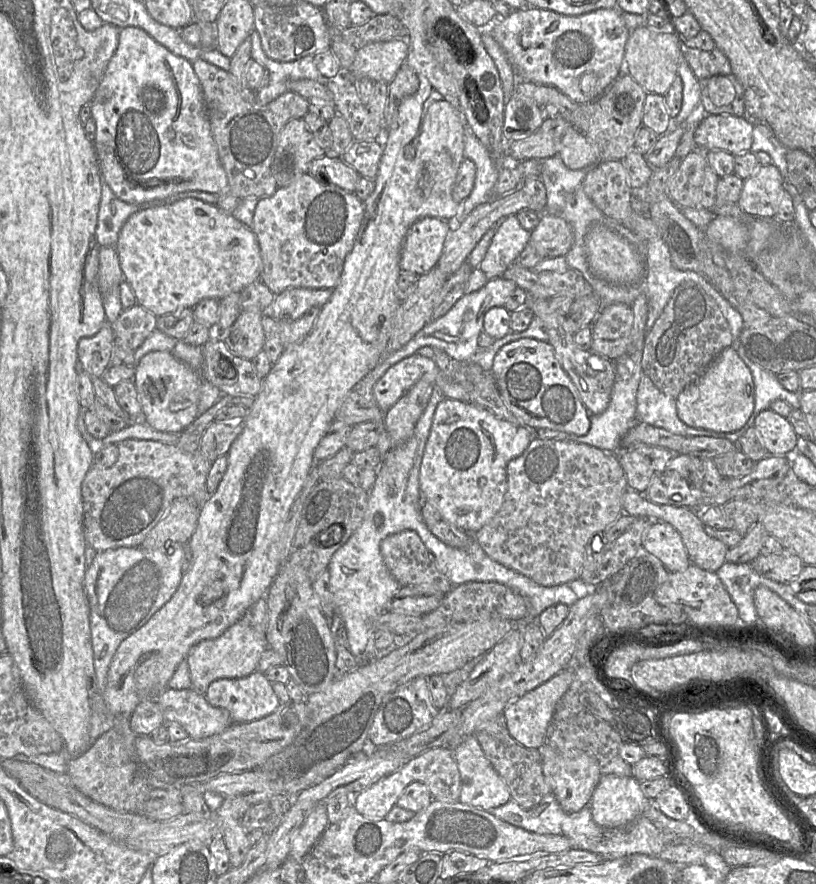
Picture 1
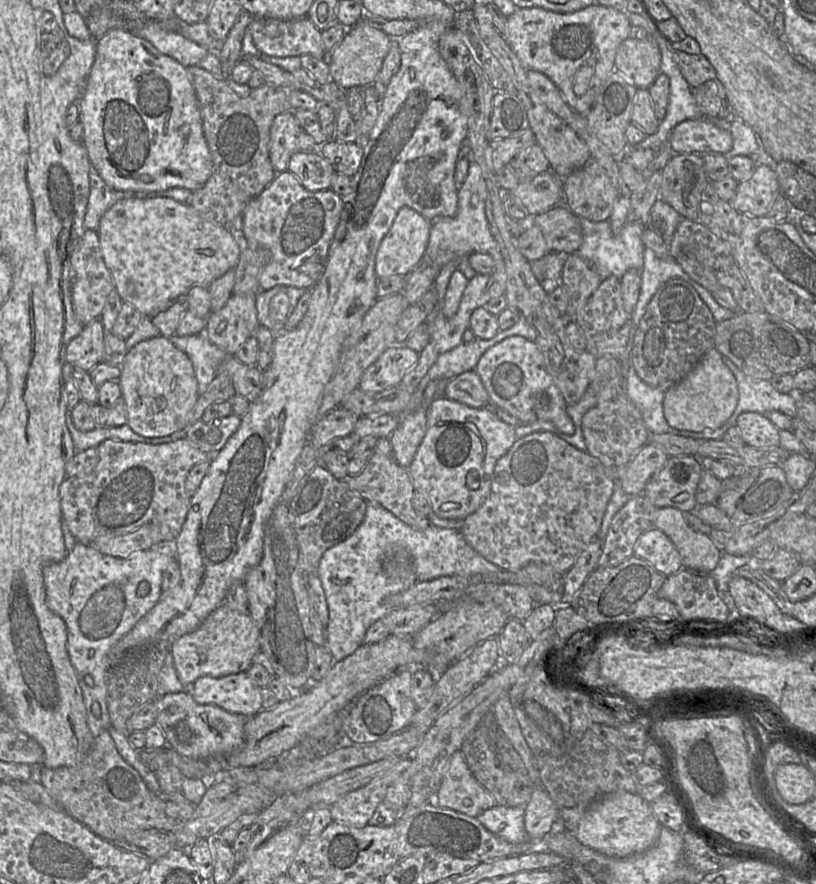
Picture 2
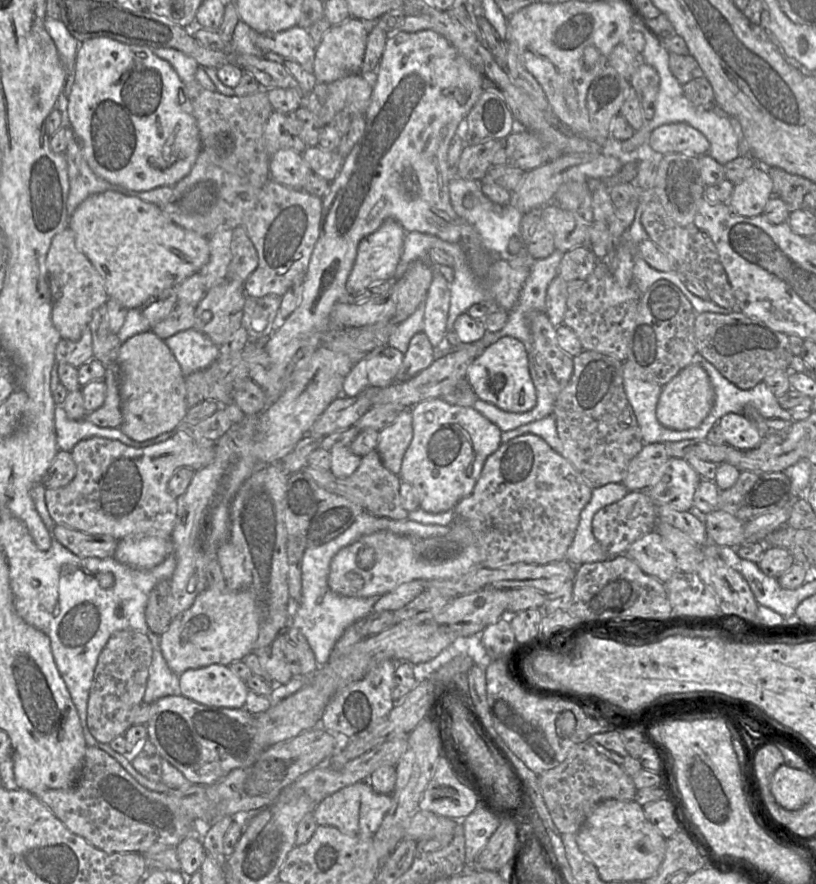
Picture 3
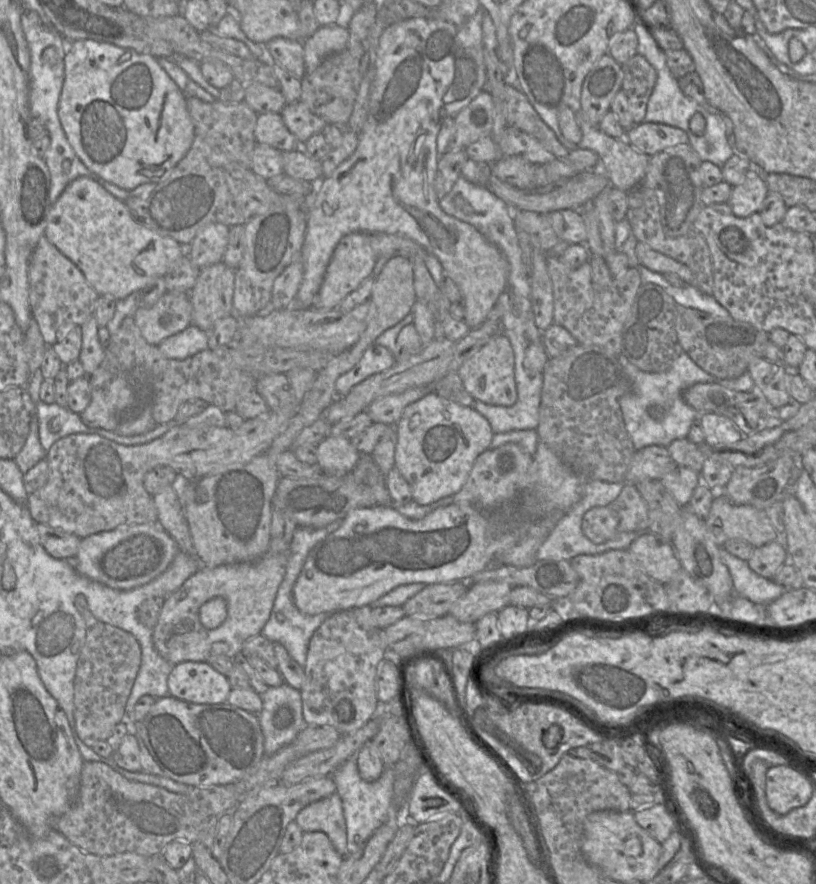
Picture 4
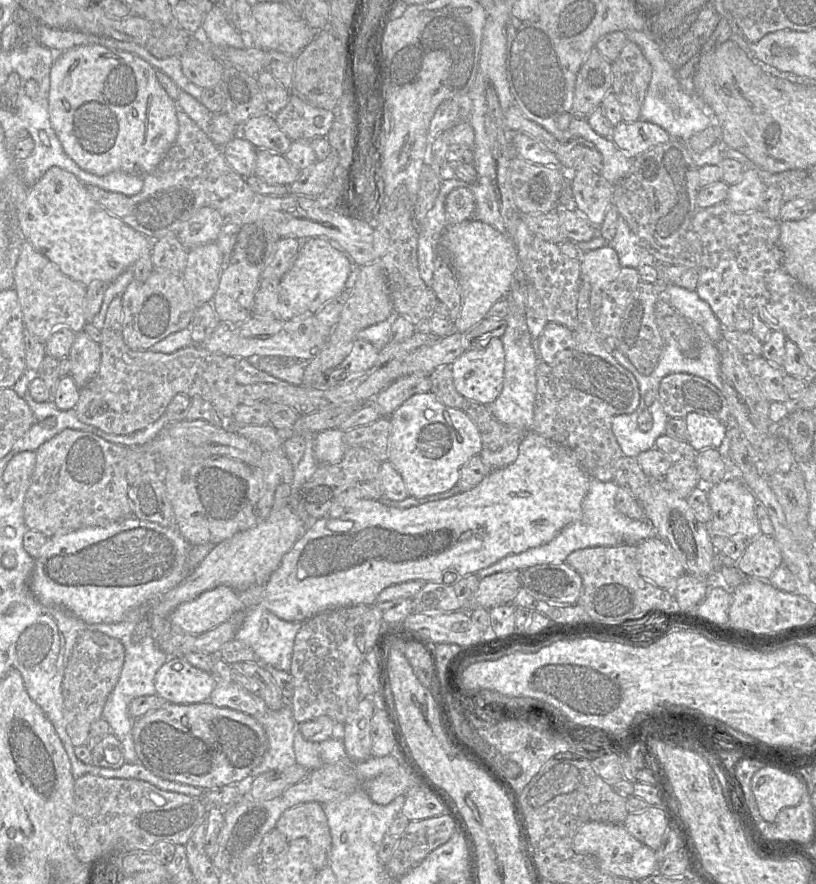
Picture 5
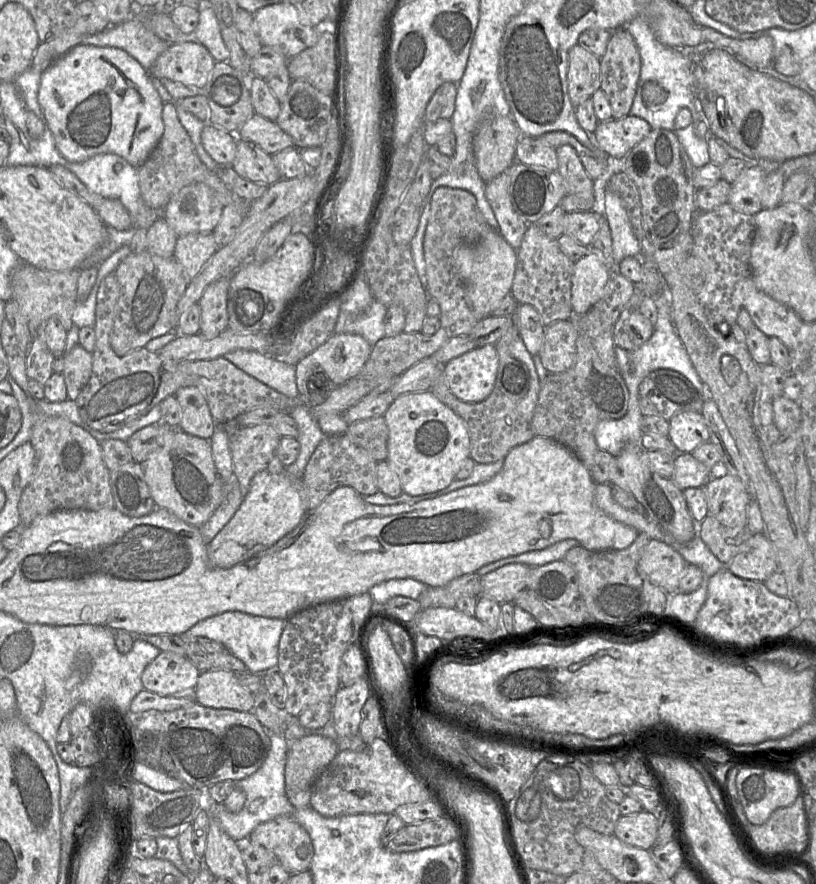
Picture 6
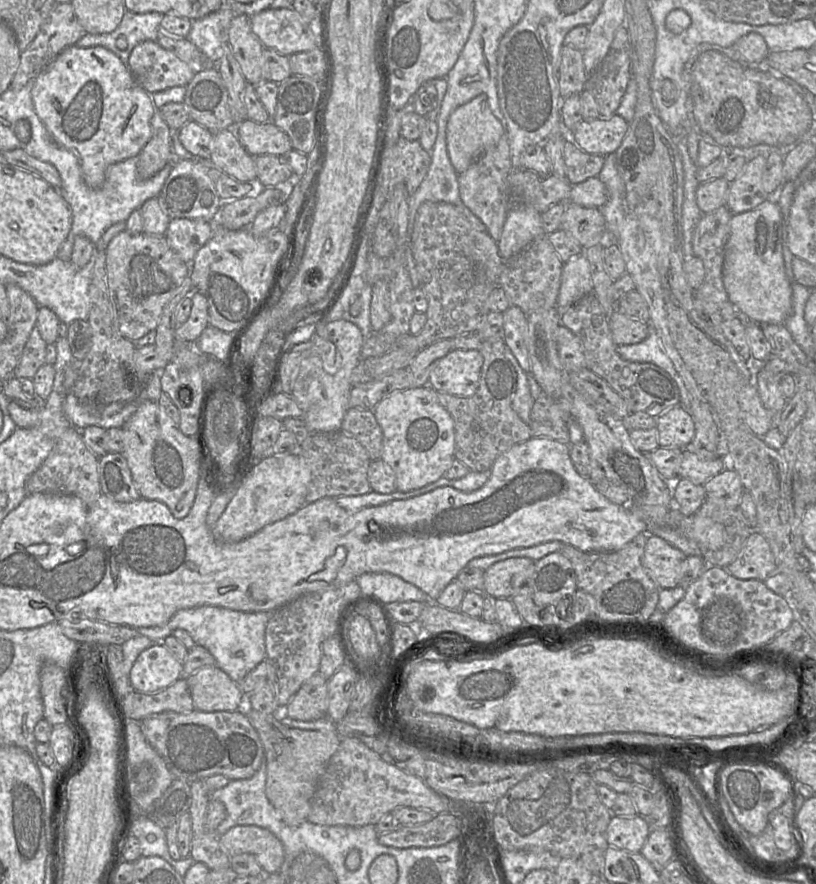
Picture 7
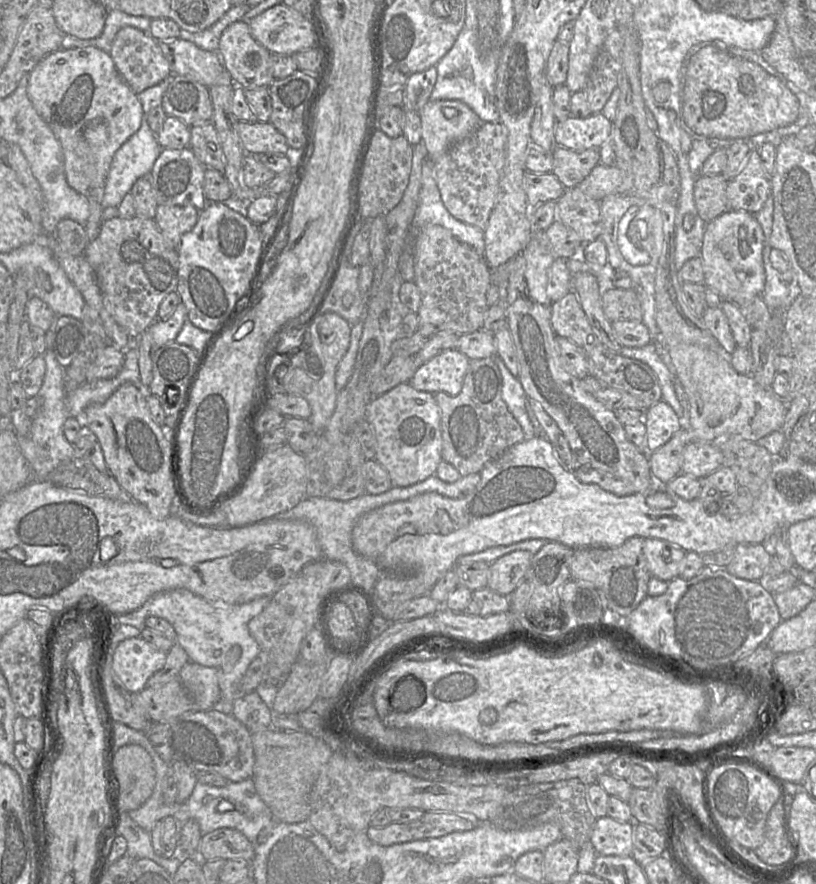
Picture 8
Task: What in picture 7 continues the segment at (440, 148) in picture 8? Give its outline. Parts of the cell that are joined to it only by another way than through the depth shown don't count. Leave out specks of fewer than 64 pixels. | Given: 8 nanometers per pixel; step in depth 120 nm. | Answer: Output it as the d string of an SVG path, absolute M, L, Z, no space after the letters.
M485 94L456 108L446 126L447 151L455 170L459 174L464 172L481 154L493 148L505 133L504 123L492 114Z

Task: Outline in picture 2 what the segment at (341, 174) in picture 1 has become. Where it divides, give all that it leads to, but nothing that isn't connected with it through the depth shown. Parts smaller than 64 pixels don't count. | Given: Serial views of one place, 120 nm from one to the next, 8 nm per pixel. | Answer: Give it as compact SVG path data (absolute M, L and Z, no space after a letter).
M297 152L289 160L287 171L293 173L309 191L330 189L332 176L337 173L318 152Z

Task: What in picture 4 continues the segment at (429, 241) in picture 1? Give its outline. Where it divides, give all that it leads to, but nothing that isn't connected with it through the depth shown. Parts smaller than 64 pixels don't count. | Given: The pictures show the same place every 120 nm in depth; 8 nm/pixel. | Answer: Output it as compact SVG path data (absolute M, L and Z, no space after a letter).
M351 233L341 238L327 266L323 283L312 308L317 310L337 308L340 302L372 276L378 257L371 248L368 233Z

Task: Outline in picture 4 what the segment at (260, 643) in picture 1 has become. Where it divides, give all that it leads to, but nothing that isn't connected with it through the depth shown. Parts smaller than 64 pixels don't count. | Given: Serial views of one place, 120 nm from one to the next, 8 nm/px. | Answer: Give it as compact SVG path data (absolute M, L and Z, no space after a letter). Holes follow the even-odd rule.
M269 551L254 562L214 568L200 566L176 591L165 598L152 632L155 649L172 665L208 662L213 657L235 658L241 653L244 642L259 635L267 623L287 564L288 553ZM215 597L226 600L228 614L221 626L209 630L201 624L199 610L204 603Z

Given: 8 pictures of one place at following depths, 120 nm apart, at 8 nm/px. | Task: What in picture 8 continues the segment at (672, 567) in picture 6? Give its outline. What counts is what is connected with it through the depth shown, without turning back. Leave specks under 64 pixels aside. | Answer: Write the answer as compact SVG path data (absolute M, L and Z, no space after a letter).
M644 540L643 554L651 576L670 582L680 575L686 551L665 540Z

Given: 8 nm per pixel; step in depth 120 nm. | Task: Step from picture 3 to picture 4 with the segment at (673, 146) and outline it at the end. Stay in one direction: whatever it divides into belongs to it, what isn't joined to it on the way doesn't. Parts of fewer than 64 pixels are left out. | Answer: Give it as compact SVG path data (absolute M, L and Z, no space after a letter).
M641 122L626 129L624 139L636 150L652 156L665 149L688 144L687 132L662 123Z

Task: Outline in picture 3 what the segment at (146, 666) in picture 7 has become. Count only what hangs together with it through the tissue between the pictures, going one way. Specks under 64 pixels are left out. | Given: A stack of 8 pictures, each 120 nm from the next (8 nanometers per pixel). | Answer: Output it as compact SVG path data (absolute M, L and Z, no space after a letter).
M212 664L179 675L180 695L199 704L244 708L249 689L228 666Z

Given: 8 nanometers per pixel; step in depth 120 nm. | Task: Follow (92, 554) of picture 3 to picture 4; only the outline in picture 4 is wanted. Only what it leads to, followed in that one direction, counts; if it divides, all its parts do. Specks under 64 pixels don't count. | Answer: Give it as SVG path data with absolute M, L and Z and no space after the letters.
M38 524L41 546L55 559L72 559L78 552L81 538L60 529Z

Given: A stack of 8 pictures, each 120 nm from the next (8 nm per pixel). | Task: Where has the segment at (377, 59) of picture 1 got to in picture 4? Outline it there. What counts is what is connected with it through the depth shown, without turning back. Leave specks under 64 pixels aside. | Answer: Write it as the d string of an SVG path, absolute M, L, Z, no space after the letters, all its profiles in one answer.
M338 25L320 27L311 37L303 41L306 73L315 71L328 56L344 51L348 40L348 27Z

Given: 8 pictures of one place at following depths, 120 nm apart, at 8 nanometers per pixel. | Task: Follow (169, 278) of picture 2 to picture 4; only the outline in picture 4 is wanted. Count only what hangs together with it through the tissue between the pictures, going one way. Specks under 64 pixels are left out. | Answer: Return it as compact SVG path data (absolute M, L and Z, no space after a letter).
M86 177L72 180L59 196L49 213L44 237L82 271L88 283L99 295L111 296L116 301L163 278L172 265L186 255L185 246L140 224L124 201Z

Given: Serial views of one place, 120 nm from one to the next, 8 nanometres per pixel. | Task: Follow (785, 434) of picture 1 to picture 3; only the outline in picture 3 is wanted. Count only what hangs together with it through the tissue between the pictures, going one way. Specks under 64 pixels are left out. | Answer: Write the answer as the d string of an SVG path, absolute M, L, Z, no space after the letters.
M728 413L720 418L720 428L725 444L739 450L748 450L758 446L764 435L743 413Z

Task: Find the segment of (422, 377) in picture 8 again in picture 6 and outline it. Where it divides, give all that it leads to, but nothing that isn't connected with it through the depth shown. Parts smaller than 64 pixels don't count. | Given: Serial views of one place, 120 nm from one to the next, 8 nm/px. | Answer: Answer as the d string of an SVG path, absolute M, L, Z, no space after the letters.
M489 344L450 360L442 366L442 375L456 398L467 403L478 403L491 394L497 370L495 344Z

